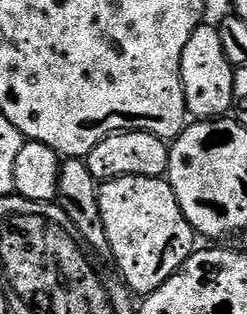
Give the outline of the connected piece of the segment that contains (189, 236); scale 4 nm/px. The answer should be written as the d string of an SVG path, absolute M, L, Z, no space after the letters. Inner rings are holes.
M121 176L111 178L99 187L99 207L101 220L105 220L105 232L109 236L109 248L113 266L119 269L123 277L122 285L132 295L146 296L157 292L169 276L173 276L189 260L189 256L197 249L195 229L185 220L185 212L181 212L181 204L177 204L177 196L167 182L166 177L146 178L145 176Z

